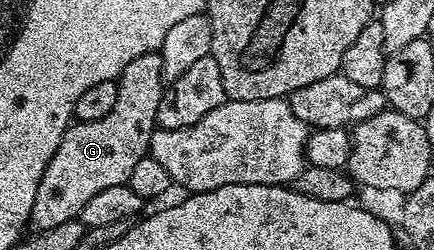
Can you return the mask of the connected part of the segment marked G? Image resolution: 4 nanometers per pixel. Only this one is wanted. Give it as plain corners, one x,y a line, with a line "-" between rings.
161,53
136,56
136,60
132,60
132,64
124,68
124,72
116,81
118,91
116,104
112,104
112,112
108,112
108,116
100,120
75,121
64,132
60,148
56,148
52,160
48,160
44,176
40,176
40,188
36,188
36,200
32,200
29,225
35,226
35,231
51,230
56,228
56,224
75,221
81,215
84,204
92,200
92,196
105,192
108,188
127,185
132,176
132,168
136,168
141,158
149,155
150,141
156,129
156,112
160,108
164,89

